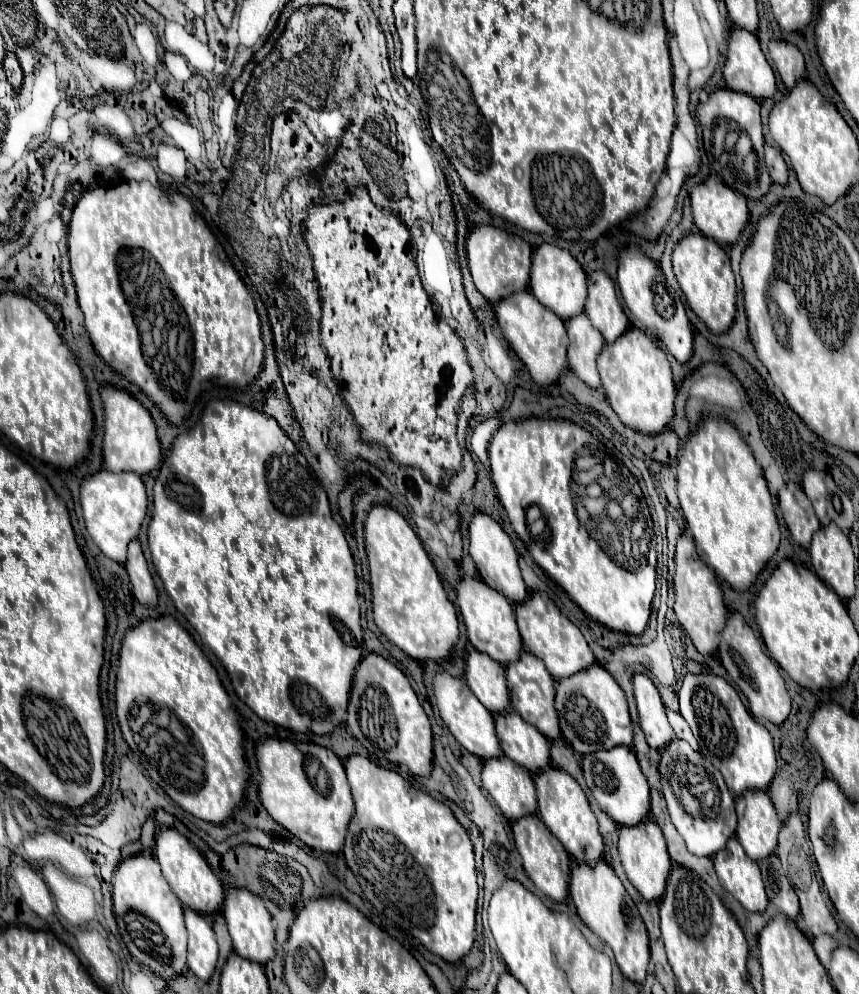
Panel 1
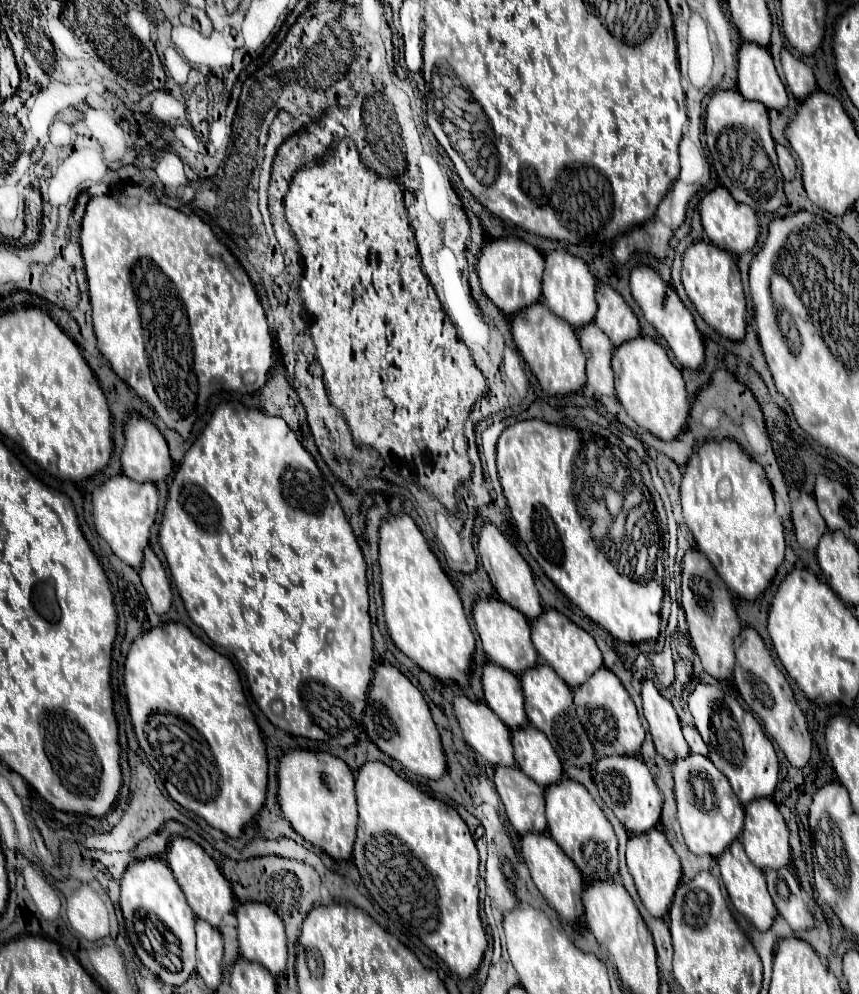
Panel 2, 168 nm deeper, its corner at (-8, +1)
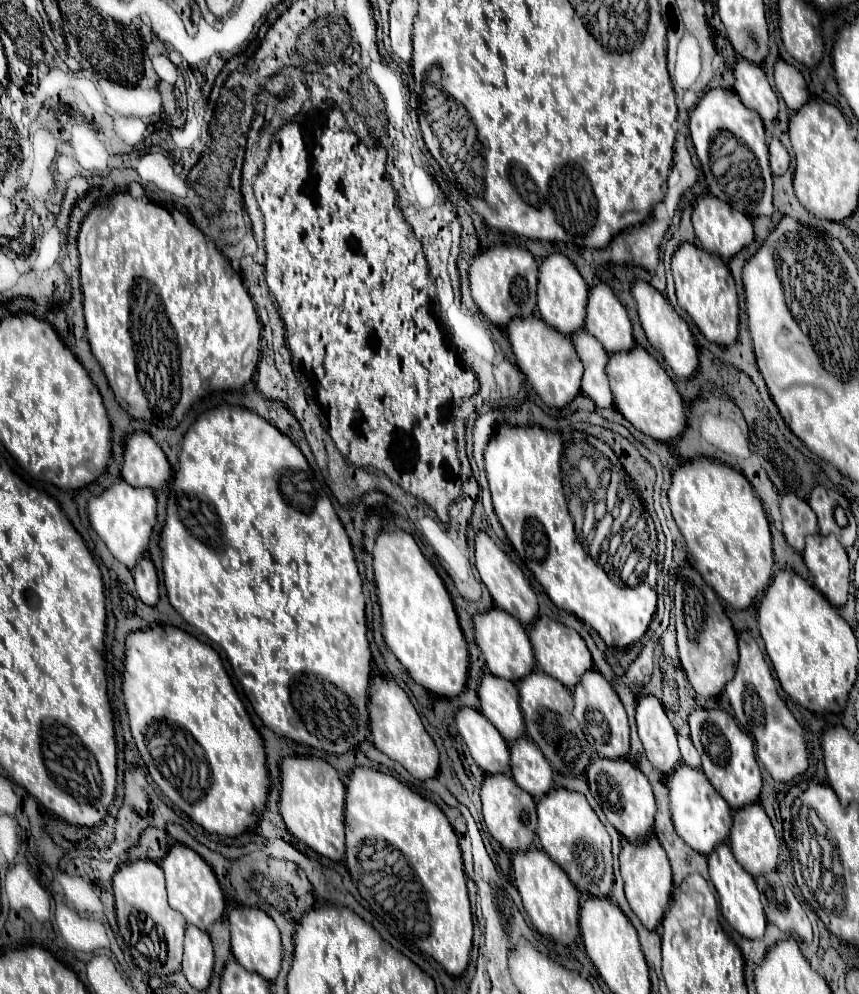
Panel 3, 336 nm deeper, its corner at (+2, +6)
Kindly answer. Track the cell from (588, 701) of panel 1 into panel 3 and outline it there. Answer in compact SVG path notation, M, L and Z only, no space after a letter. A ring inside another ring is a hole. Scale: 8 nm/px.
M589 670L581 676L579 684L573 688L575 710L573 716L579 720L585 738L589 740L591 748L603 758L623 758L629 752L629 720L627 712L611 688L611 684L601 676L597 670Z

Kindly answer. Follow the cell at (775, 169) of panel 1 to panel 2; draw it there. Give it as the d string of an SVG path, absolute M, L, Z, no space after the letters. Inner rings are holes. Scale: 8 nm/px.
M777 145L777 155L779 155L779 167L781 167L785 181L791 181L797 171L797 163L795 163L791 151L785 145Z

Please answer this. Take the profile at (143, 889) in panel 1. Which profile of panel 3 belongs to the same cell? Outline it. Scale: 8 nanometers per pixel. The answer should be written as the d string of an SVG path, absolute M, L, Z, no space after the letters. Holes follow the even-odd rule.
M135 860L121 864L113 876L115 912L119 932L135 958L135 964L151 976L165 976L181 968L185 918L167 902L163 870L153 860Z

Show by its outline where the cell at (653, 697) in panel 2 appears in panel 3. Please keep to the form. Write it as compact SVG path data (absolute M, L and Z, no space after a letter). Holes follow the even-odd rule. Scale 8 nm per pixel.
M643 696L637 702L637 730L649 762L669 774L679 766L681 756L677 748L677 732L669 722L663 704L655 696Z

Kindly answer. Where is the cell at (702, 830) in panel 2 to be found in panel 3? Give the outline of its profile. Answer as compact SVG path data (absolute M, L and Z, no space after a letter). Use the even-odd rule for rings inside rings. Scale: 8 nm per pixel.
M679 764L667 776L669 796L671 796L671 818L675 824L675 832L699 854L709 854L715 844L725 842L731 830L731 808L721 800L717 790L709 784L705 772L701 768L693 768L689 764Z

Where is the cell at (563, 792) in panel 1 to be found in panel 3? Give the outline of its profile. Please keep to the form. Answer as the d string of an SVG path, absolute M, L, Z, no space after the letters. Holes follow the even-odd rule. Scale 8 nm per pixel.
M551 788L537 802L537 834L541 840L541 848L557 862L571 882L591 896L607 896L613 886L613 858L611 858L611 838L589 806L587 798L579 792L571 792L565 788Z

